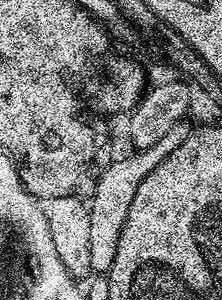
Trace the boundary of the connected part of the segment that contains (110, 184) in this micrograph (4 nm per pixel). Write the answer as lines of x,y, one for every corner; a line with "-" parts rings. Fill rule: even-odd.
183,119
176,122
163,138
155,145
135,150
131,154
111,160
105,166
98,183
95,185
95,191
88,201
88,211
90,215
89,226
89,244
90,244
90,270
95,274
106,275
113,266
115,252
118,251
118,239
121,237
122,227
125,225
126,215
129,214
130,204
134,201
135,192
138,186
150,175
154,168
158,167
162,160
166,159
175,148
186,143
186,139
192,134
193,126
189,120

